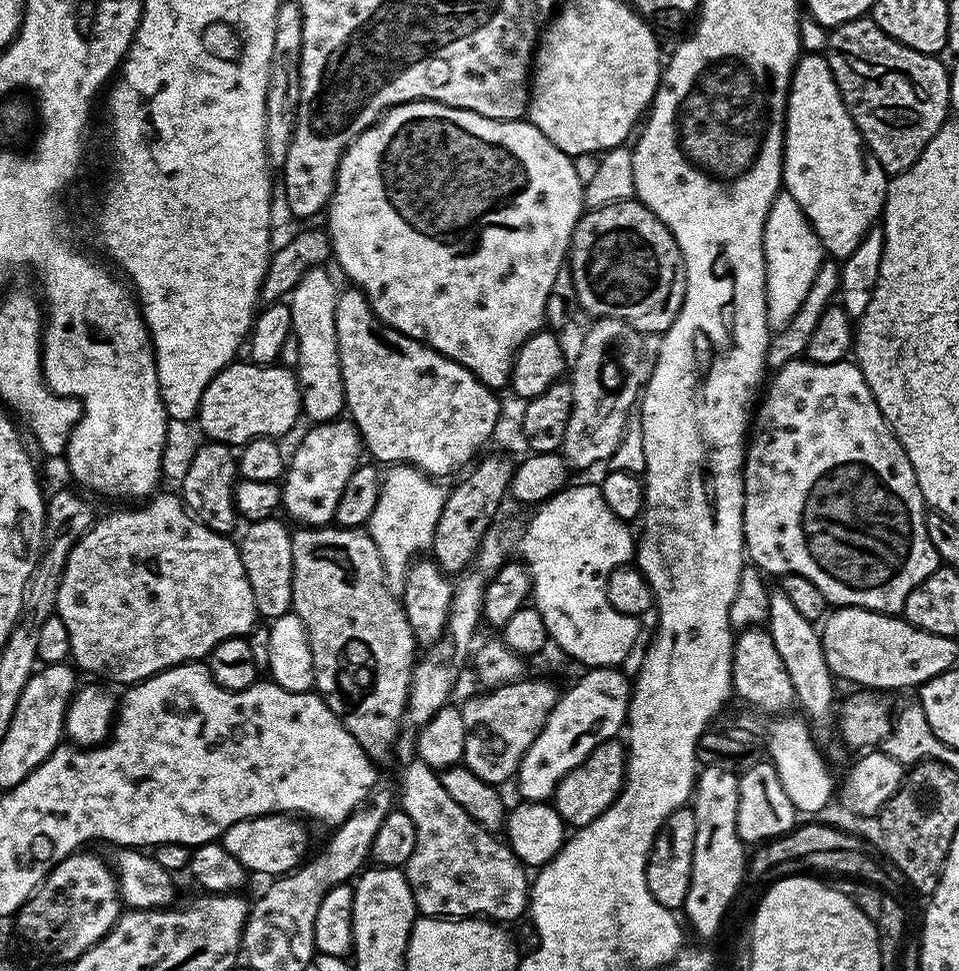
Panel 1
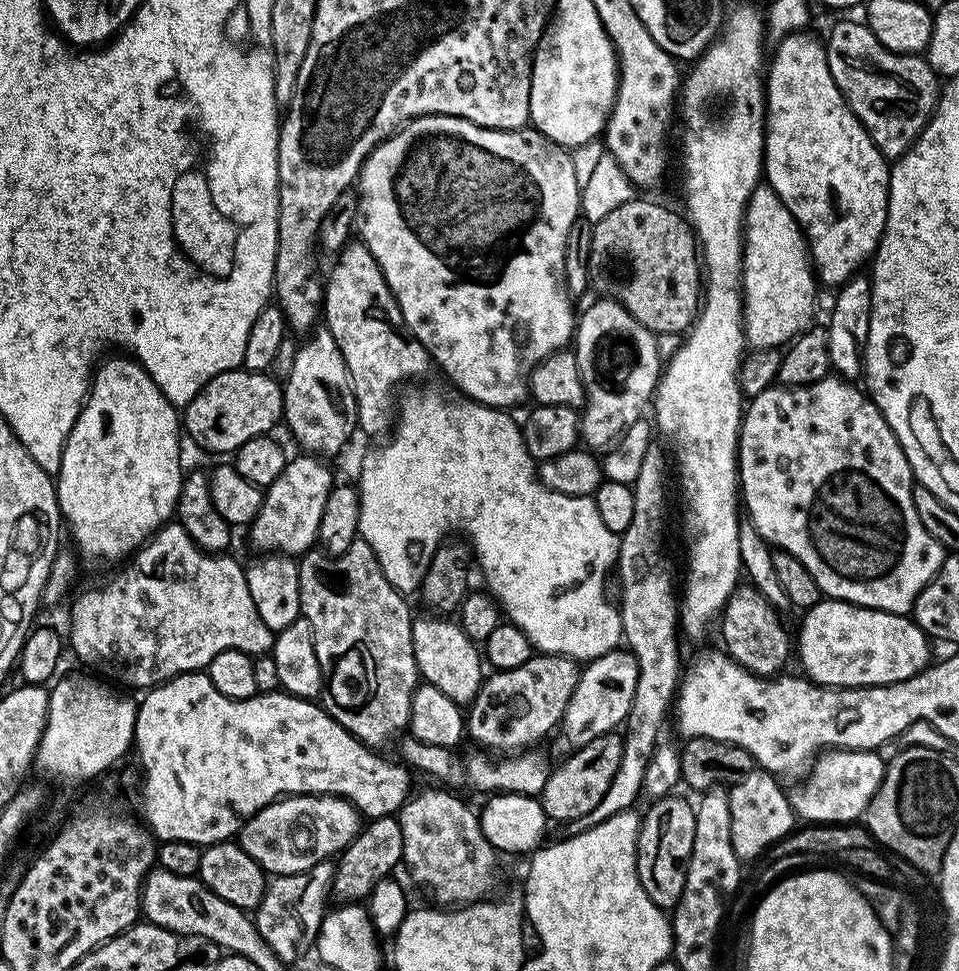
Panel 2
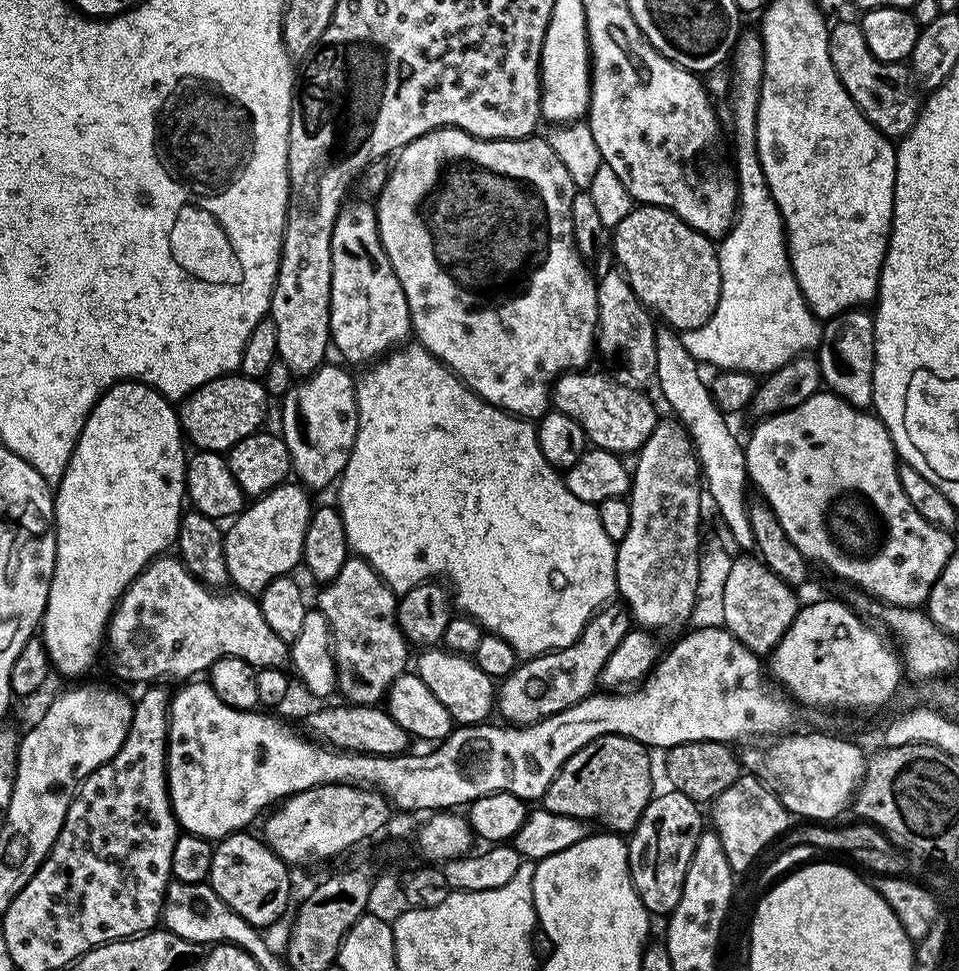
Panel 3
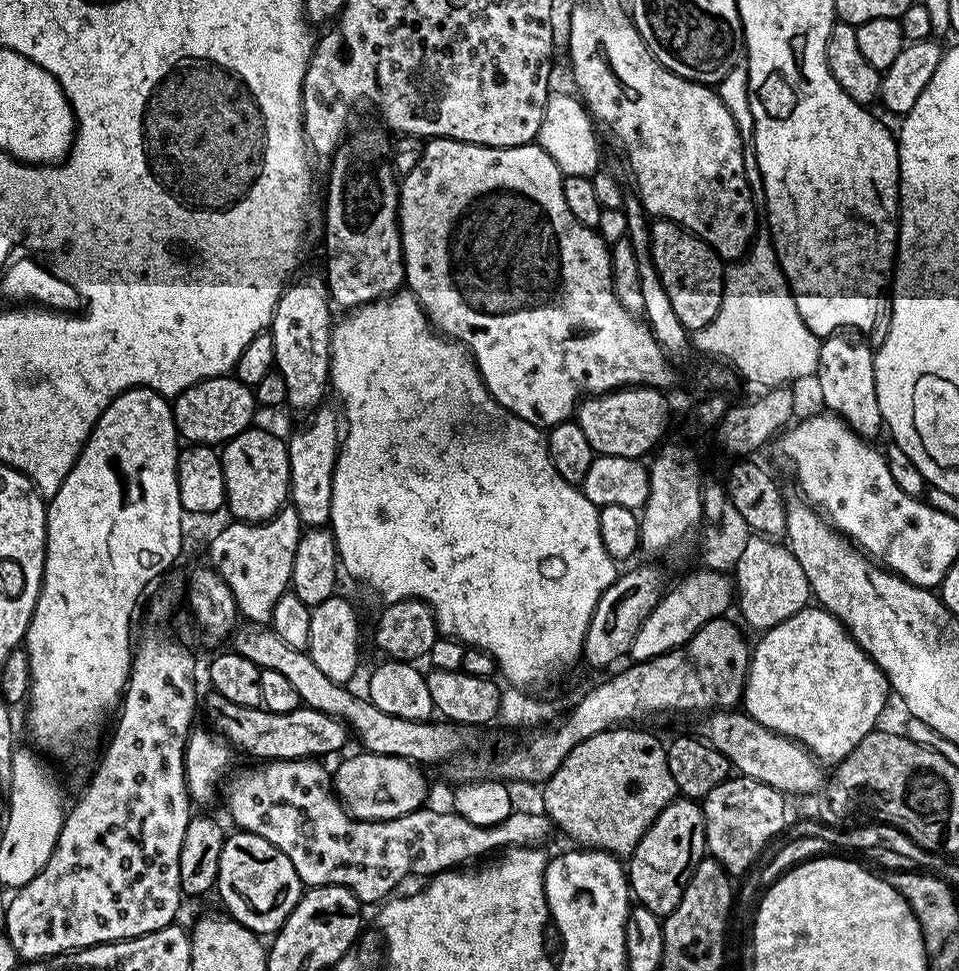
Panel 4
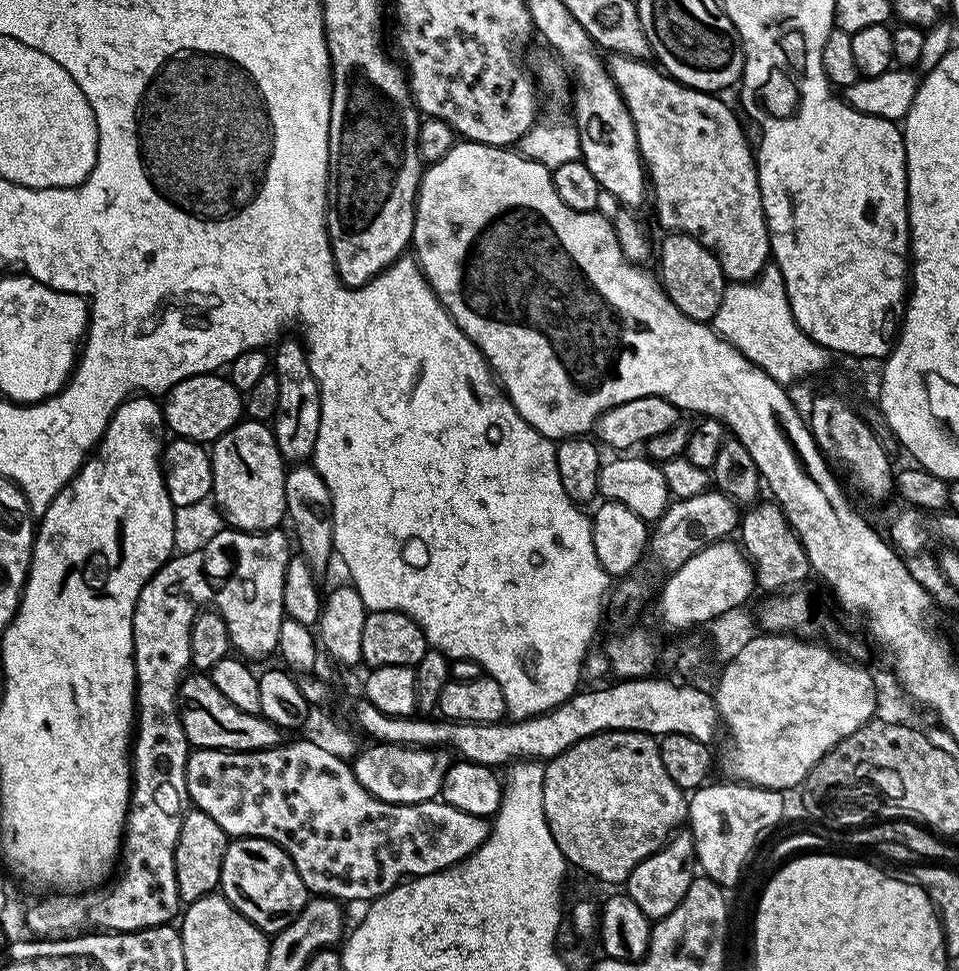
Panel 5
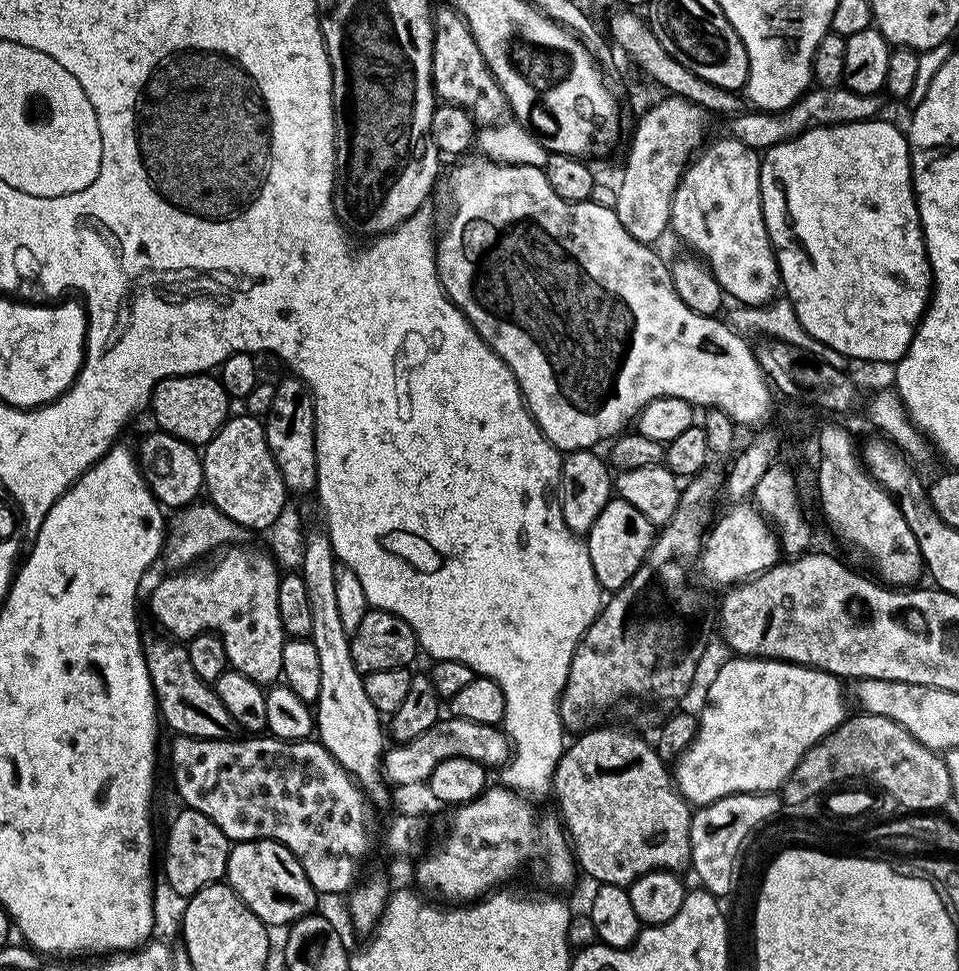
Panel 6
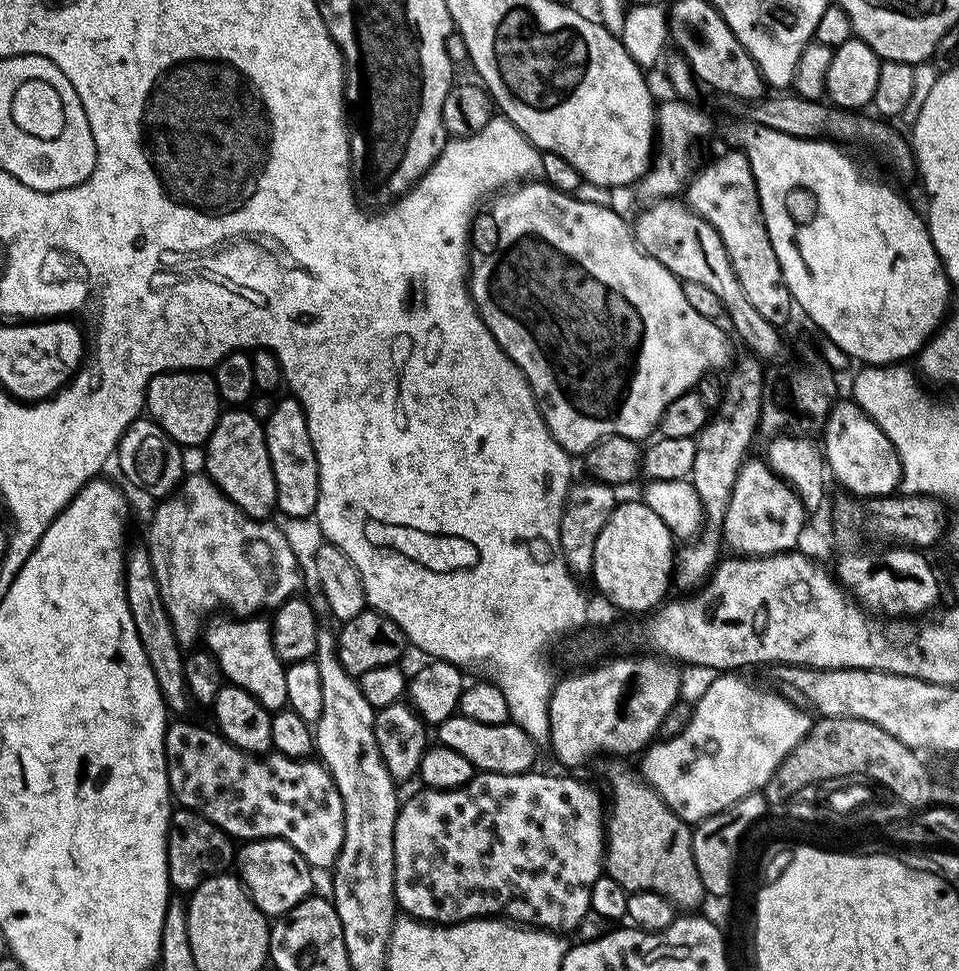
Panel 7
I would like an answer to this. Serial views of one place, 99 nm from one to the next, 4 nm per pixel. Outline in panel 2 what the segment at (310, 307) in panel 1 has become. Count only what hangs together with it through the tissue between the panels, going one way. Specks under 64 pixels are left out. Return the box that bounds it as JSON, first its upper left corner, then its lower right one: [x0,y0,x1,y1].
[283,326,357,458]

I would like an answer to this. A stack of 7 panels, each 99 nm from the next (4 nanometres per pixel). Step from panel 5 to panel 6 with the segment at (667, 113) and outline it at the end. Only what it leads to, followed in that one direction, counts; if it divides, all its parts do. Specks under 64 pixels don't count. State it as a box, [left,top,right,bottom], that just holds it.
[670,134,781,308]

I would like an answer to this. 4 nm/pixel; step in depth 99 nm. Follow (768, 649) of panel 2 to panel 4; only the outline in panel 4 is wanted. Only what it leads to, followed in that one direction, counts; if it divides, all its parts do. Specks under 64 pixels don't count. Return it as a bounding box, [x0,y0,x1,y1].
[734,534,812,634]

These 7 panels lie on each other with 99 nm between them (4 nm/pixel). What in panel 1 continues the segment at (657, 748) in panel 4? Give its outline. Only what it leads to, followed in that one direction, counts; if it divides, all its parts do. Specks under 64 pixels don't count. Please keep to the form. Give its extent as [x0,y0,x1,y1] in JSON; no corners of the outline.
[554,738,625,829]

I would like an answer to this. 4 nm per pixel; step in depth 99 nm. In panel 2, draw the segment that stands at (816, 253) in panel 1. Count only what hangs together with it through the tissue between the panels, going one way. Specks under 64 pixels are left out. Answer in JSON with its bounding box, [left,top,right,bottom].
[740,182,818,349]

